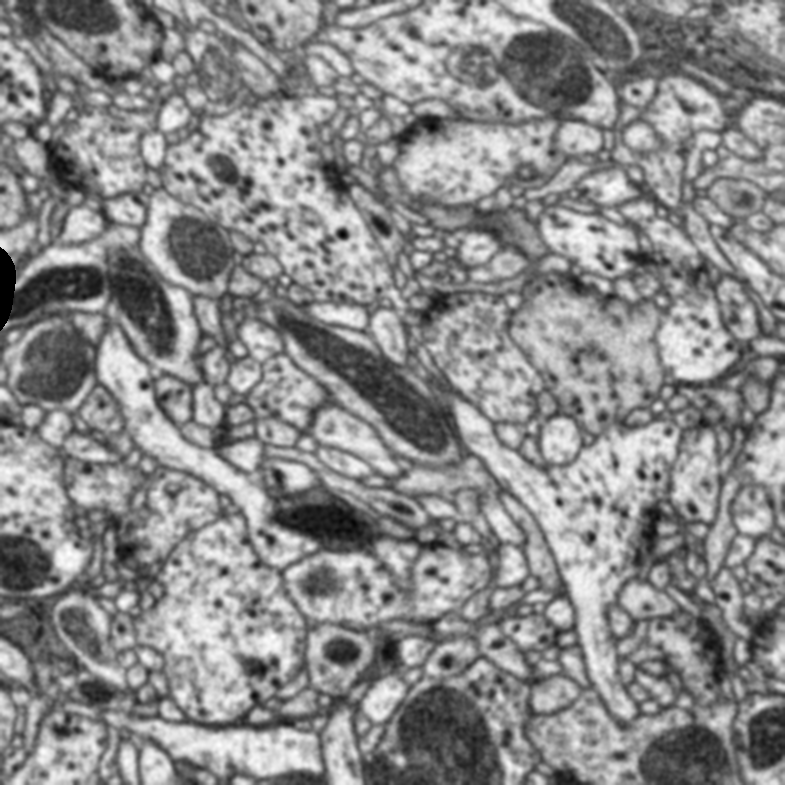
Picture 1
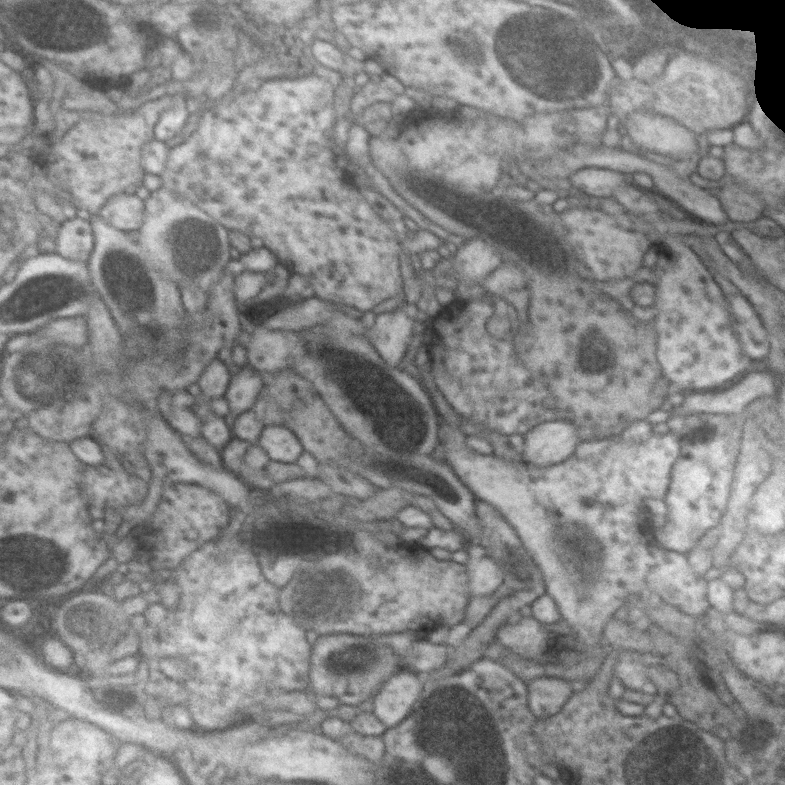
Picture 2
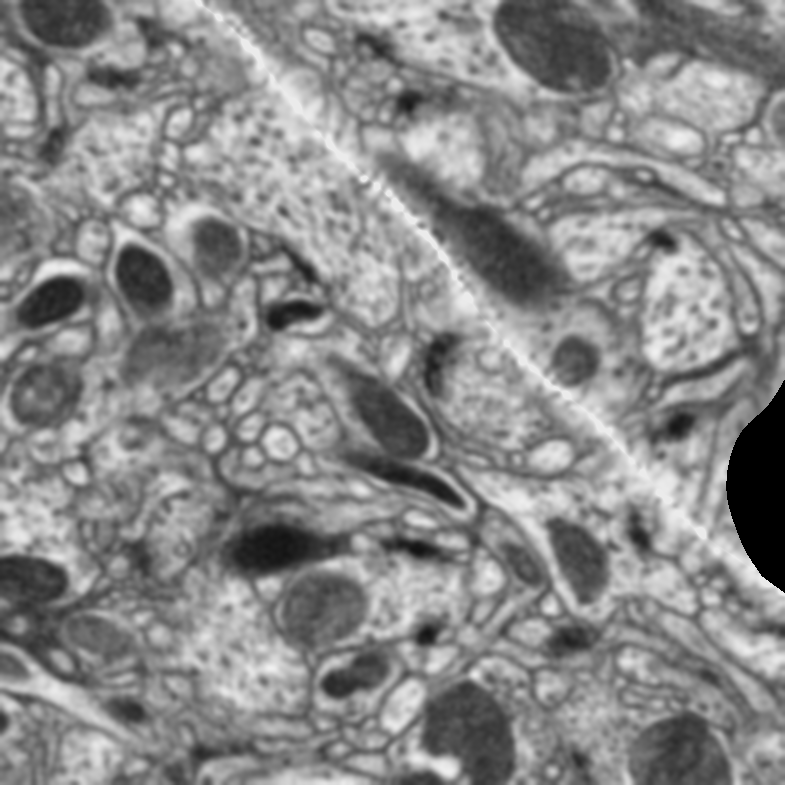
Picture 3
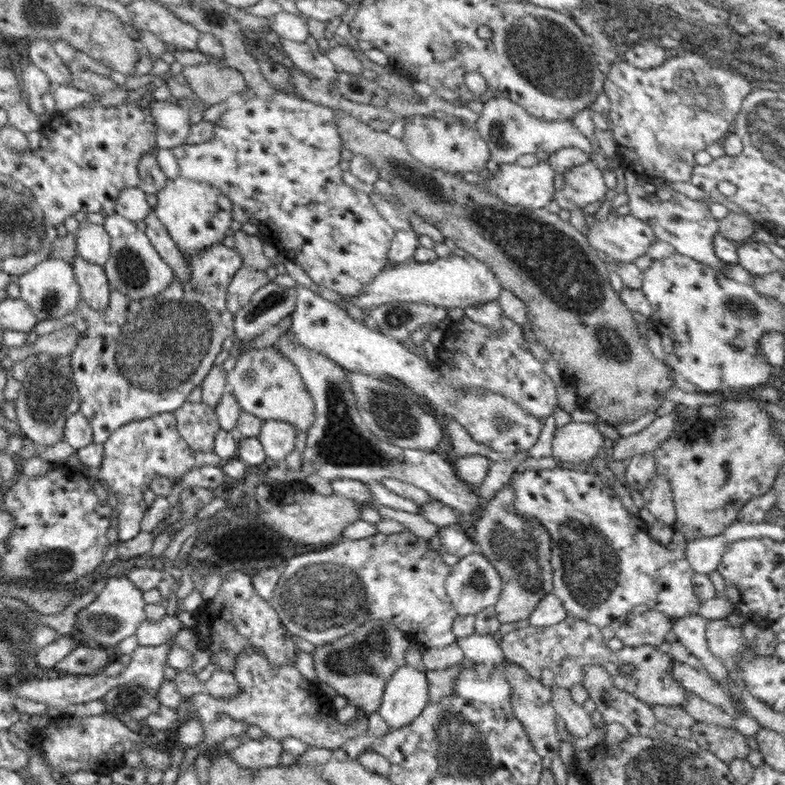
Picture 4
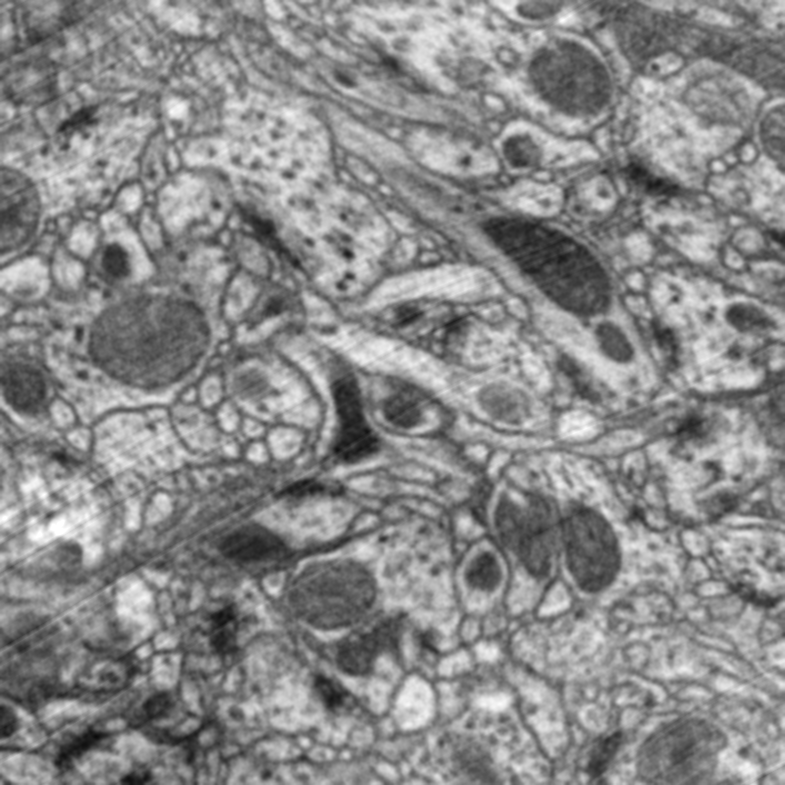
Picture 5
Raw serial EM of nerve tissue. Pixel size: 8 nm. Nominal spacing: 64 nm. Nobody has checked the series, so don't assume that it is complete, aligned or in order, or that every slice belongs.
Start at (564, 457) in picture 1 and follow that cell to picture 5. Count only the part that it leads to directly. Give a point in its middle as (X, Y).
(575, 425)

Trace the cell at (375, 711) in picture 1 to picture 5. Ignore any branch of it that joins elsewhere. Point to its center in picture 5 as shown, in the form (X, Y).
(416, 708)

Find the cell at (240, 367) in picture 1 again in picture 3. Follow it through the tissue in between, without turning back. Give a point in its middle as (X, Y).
(248, 399)

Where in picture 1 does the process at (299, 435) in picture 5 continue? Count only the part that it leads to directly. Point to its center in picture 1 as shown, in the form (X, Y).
(270, 430)

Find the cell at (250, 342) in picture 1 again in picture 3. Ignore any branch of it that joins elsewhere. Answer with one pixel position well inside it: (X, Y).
(348, 343)

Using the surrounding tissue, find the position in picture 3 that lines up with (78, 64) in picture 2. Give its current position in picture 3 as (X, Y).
(86, 60)

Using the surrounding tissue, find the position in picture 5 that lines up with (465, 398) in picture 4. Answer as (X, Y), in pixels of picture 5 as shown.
(466, 382)

